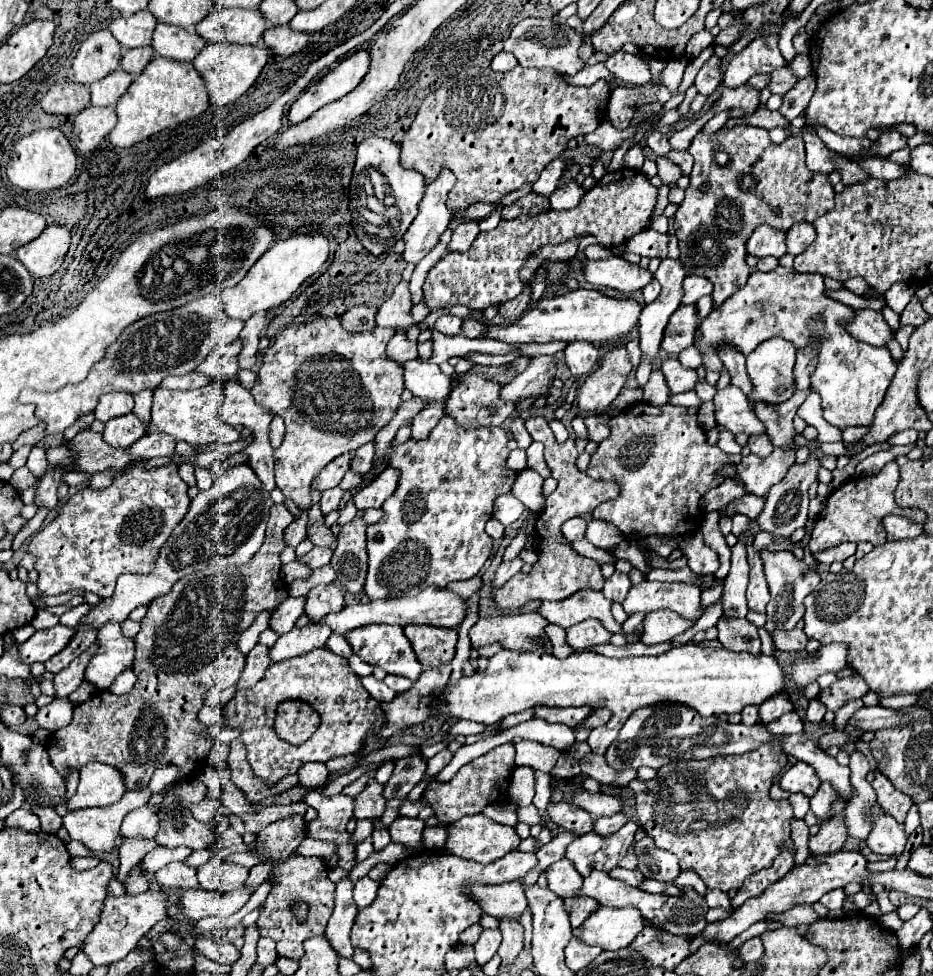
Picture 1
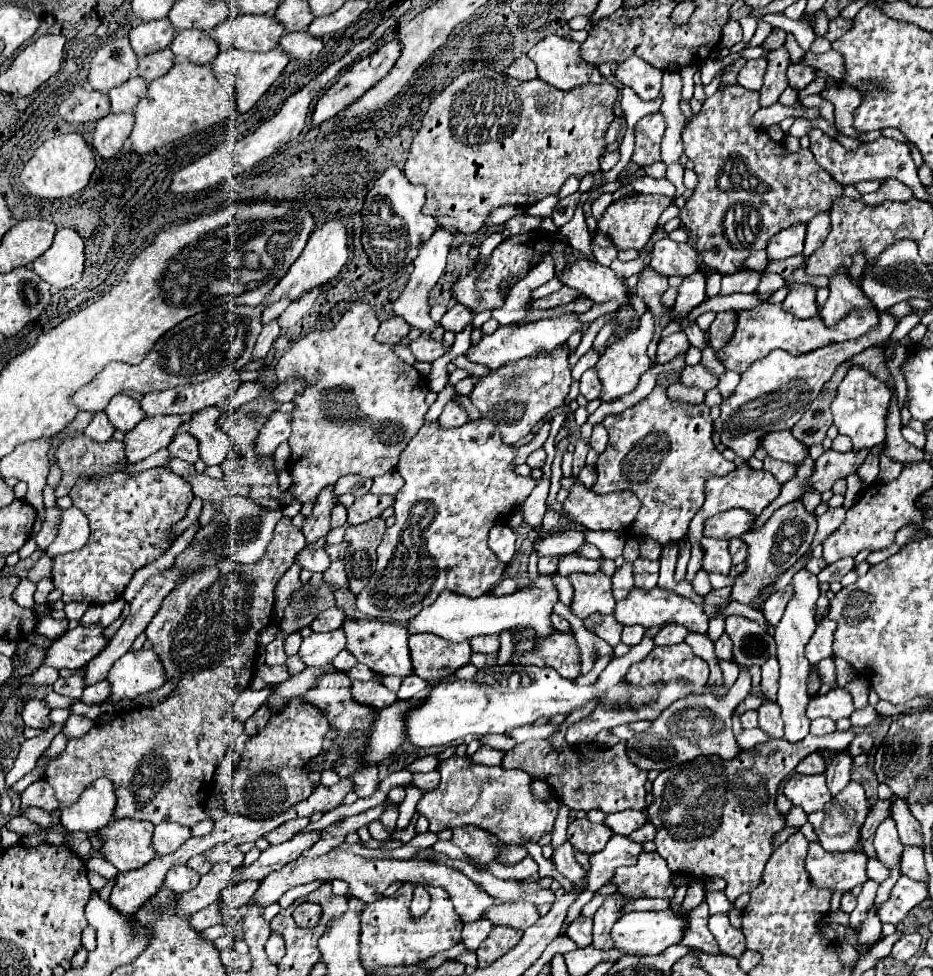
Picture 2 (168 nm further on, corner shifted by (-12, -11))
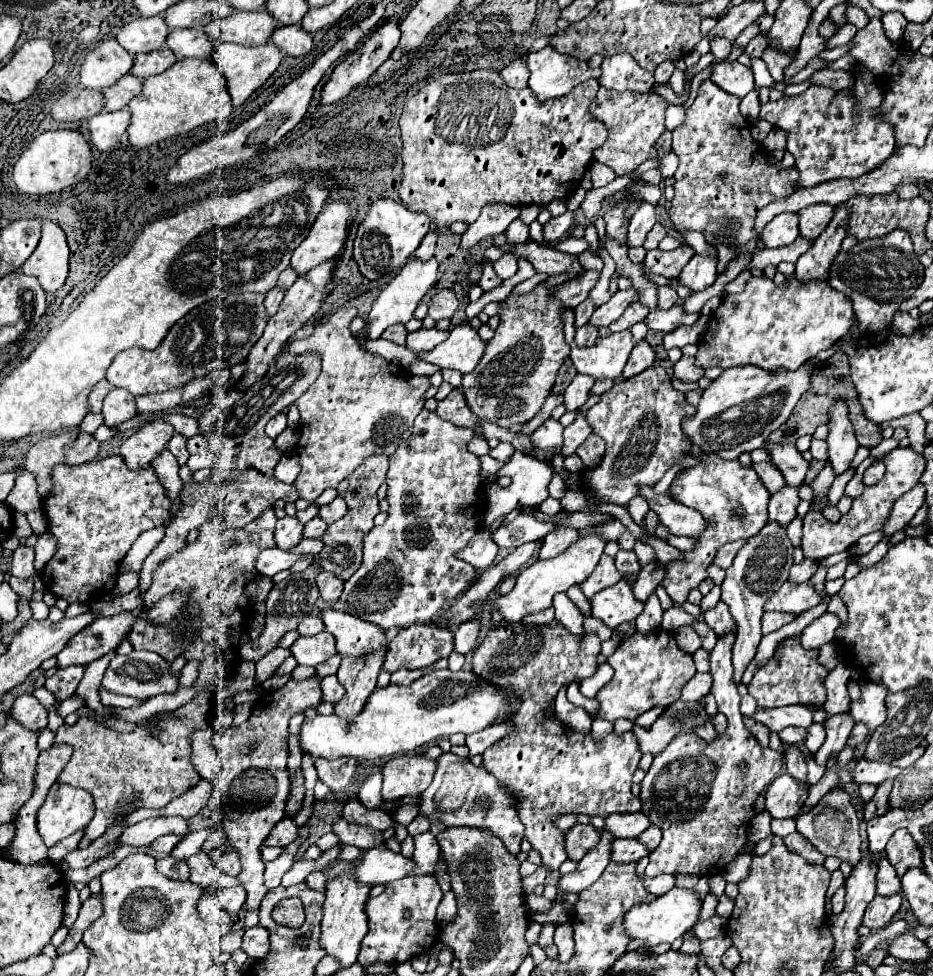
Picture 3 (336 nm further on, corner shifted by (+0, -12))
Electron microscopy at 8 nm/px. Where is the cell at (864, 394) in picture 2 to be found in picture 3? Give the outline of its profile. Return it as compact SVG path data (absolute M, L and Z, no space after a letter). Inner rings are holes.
M837 404L837 408L833 408L833 420L829 422L827 444L829 444L829 464L835 476L839 476L851 466L851 460L855 458L859 446L857 438L853 436L853 426L849 424L847 418L845 404Z

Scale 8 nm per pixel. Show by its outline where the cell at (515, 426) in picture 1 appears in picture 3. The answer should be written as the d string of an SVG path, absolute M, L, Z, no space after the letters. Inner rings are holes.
M515 452L513 458L511 458L511 462L505 464L496 474L497 478L502 476L509 476L513 480L510 486L501 488L496 482L492 482L486 486L486 494L487 496L491 496L489 498L489 506L487 506L487 516L485 516L485 524L487 526L491 522L495 522L497 518L507 516L517 506L535 506L537 508L545 498L549 498L547 486L549 486L551 478L553 478L553 470L545 462L539 462L539 460L533 460L533 458L529 458L529 456L521 454L521 452Z

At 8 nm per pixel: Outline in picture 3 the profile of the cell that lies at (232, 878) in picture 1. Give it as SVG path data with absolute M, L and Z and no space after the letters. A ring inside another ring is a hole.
M235 886L235 888L221 888L215 892L219 904L229 912L229 914L237 914L243 904L245 904L245 888L243 886Z

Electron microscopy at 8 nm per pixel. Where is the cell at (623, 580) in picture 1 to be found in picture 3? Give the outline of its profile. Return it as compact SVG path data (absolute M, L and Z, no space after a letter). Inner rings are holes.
M603 554L601 560L599 560L599 564L597 564L597 568L593 570L593 574L581 584L581 590L583 590L583 594L585 594L587 598L591 598L591 596L597 594L599 590L613 586L613 584L617 584L619 580L623 580L623 576L621 576L619 570L615 568L613 558L609 558L607 554Z

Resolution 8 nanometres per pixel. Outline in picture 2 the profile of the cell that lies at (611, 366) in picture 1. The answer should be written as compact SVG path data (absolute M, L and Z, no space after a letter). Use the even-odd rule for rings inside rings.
M645 309L645 313L641 315L641 325L637 327L637 331L629 333L625 339L619 339L607 347L607 351L601 355L601 359L595 365L595 369L599 371L601 385L603 385L601 395L599 395L601 403L611 403L611 401L635 391L641 375L651 367L651 359L647 357L647 345L649 345L651 337L653 337L653 315L649 309Z

